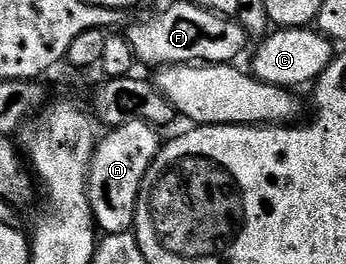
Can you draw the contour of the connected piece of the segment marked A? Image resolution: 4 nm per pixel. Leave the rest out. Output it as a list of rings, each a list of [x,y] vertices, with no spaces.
[[[128,119],[124,125],[116,125],[110,130],[108,137],[100,136],[95,146],[95,154],[91,156],[91,169],[87,175],[87,198],[91,204],[92,218],[104,234],[126,233],[134,226],[135,208],[137,207],[137,195],[141,183],[147,174],[147,168],[153,163],[153,159],[159,153],[161,138],[156,130],[146,121]]]

